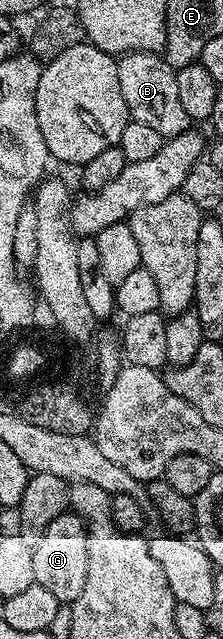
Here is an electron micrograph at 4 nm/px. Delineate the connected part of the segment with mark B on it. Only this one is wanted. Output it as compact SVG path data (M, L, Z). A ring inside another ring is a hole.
M125 53L118 58L117 79L121 82L121 95L125 95L125 107L130 120L137 123L149 123L165 139L181 135L189 128L189 118L185 115L185 107L181 107L181 99L177 92L176 70L159 53Z

